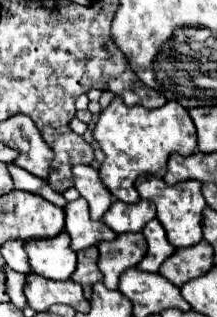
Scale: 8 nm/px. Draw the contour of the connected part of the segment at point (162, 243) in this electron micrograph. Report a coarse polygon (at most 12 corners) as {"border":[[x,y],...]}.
{"border":[[153,218],[143,228],[149,248],[137,264],[143,272],[157,272],[175,252],[165,230]]}

